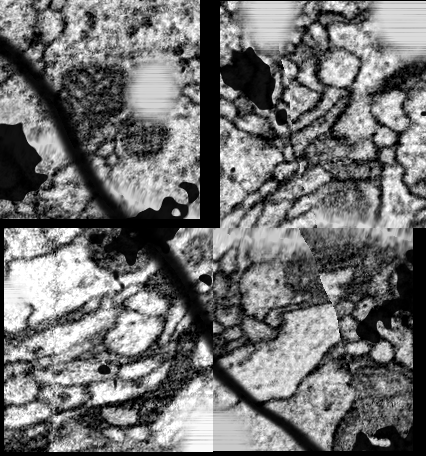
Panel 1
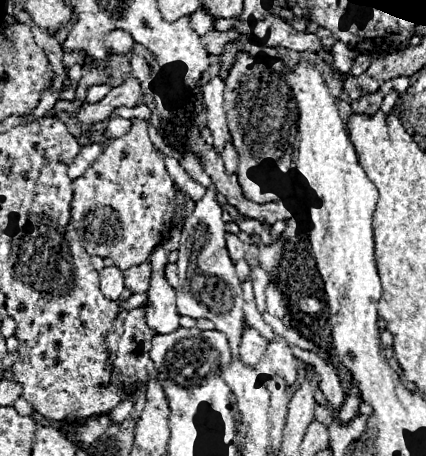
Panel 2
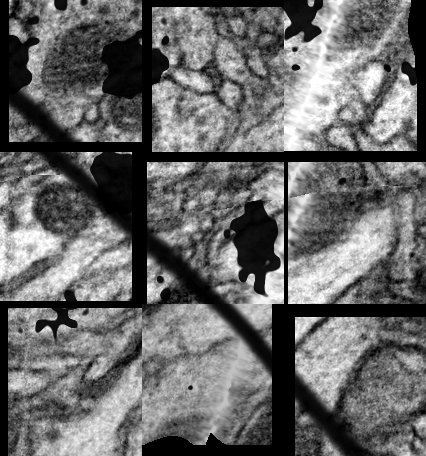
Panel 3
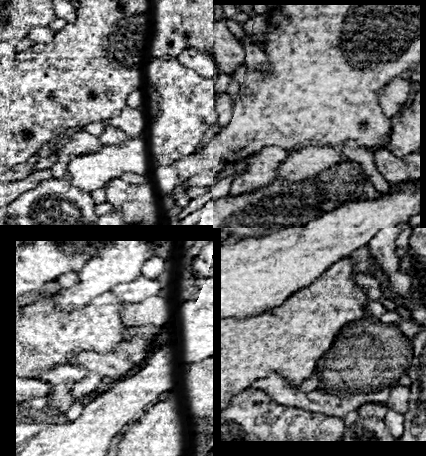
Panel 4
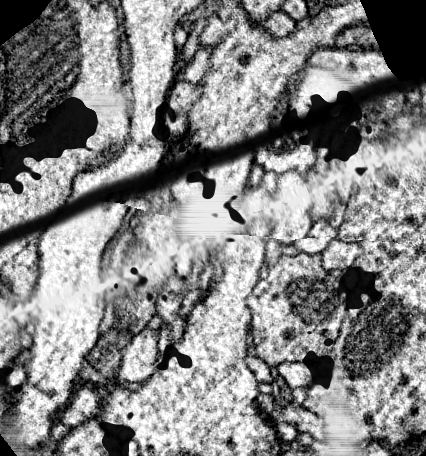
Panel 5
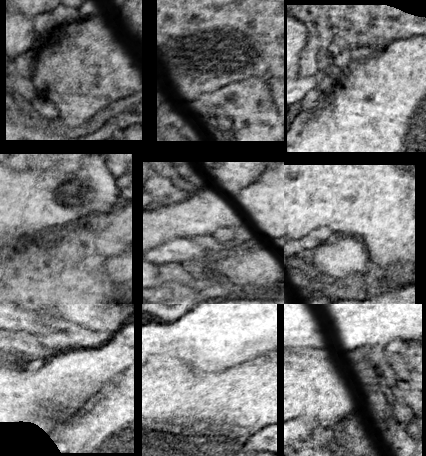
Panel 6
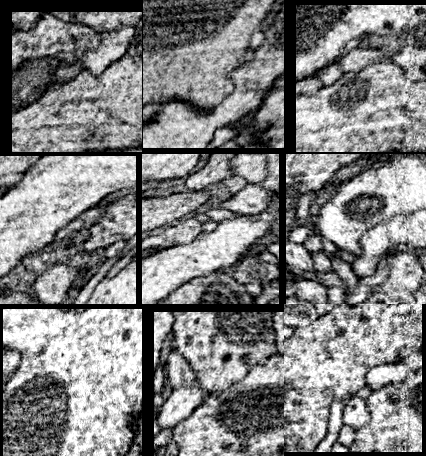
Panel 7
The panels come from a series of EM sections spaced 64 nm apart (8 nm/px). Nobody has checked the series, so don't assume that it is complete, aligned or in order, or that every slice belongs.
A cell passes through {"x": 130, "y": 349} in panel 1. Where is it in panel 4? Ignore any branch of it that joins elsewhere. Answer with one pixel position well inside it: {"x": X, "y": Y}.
{"x": 154, "y": 311}

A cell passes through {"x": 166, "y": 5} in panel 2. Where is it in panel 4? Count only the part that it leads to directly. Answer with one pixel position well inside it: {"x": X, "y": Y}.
{"x": 393, "y": 100}

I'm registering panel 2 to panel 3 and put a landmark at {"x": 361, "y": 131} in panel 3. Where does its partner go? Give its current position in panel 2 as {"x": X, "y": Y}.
{"x": 222, "y": 20}

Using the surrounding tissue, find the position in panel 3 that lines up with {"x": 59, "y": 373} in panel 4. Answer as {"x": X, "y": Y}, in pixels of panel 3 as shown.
{"x": 69, "y": 362}

